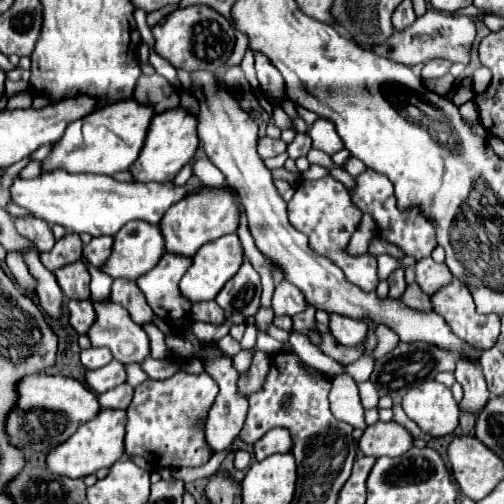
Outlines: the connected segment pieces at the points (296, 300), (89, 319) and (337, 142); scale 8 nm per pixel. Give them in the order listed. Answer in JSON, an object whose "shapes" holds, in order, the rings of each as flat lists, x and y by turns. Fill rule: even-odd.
{"shapes":[[[286,279,278,281,272,297,272,309,276,315,296,315,306,307,306,299,302,297,296,285,290,285]],[[68,301,68,313,70,313,70,325,80,333,88,333,90,325,94,323,94,307,92,301]],[[318,119,318,121,310,127,308,135,312,137,312,147,314,147,314,149,320,149,320,151,324,151,324,153,328,153,328,155,334,155,336,151,344,149,342,139,338,137,334,125,332,125,328,119]]]}

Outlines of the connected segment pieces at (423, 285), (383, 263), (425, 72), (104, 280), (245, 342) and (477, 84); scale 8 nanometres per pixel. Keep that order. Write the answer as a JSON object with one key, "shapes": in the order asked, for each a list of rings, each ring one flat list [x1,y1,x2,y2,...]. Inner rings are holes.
{"shapes":[[[426,257,416,263,416,283,426,295,434,295,436,289,442,289,442,285,448,285,452,281,452,273,446,265,436,263,434,259]],[[380,255,378,257,378,279,384,281,384,279,390,277,392,271,406,269,406,267,413,266,415,263,415,259,409,256,396,259,396,257,388,257,388,255]],[[446,59,428,61,428,63,424,65,424,69,422,69,422,77,442,77,442,75,448,73,450,65,452,65,452,63,446,61]],[[84,257,82,261,88,265,88,273,92,275,92,283,90,283,90,289,92,289,92,301,100,301,100,299,108,299,110,295,110,287,112,287,112,277,108,273,104,273,100,267,94,267,90,265]],[[254,325,246,327,246,333,244,333,240,345,242,345,242,351,252,351,256,347,256,327]],[[486,67,474,71,474,93,482,93,490,81,492,81,492,73]]]}

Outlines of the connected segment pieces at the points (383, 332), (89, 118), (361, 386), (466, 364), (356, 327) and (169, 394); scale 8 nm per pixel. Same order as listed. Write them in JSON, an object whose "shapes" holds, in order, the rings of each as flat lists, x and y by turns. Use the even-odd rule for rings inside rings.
{"shapes":[[[380,325,376,329,376,335,378,335,378,347,374,351,374,359,380,359,398,345,398,335,394,331,390,331,388,325]],[[134,99,104,105,68,125,64,137,54,145,50,157,42,161,44,171,58,167,66,171,84,171,98,175,114,175,118,171,126,171,132,167,132,163,138,159,138,153,142,151,142,143,146,141,152,117,154,109,146,109]],[[370,381,358,383,358,391,360,391,360,399,362,399,364,409,372,409,378,405,378,391,374,389,374,385]],[[458,357,456,361,456,381,464,389,464,399,460,403,462,411,480,413,490,399,490,393,486,389,486,381,482,375,482,367,478,361,466,361,466,357]],[[330,313,330,329,338,343,346,347,358,347,366,337,366,323,354,317,340,317,338,313]],[[178,371,166,381,148,379,134,389,134,399,128,407,126,425,126,455,144,457,154,467,182,469,200,467,208,463,214,455,204,439,204,431,198,429,200,421,208,415,214,399,218,395,218,385,208,373,190,375]]]}

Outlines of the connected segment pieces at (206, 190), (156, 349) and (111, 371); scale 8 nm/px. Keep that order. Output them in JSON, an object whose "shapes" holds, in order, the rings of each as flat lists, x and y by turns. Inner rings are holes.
{"shapes":[[[202,187,188,193,182,201,172,205,160,221,160,229,166,239,166,251,180,253,186,257,196,255,196,251,222,235,234,233,240,225,240,207,236,203,236,191,228,187]],[[150,323,150,325,142,325,142,329,148,333,148,337,150,337,150,355,154,357,154,359,164,359,164,357,168,357,168,349,166,349,166,345,164,345,164,333,154,325,154,323]],[[110,361,108,365,96,369,96,371,86,371,86,385,94,393,104,393,108,389,114,389,126,381,126,371,120,361]]]}

